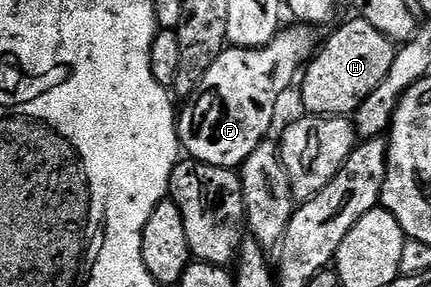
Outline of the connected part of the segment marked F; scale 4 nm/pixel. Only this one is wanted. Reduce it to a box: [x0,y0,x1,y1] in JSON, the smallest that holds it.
[176,22,318,170]

